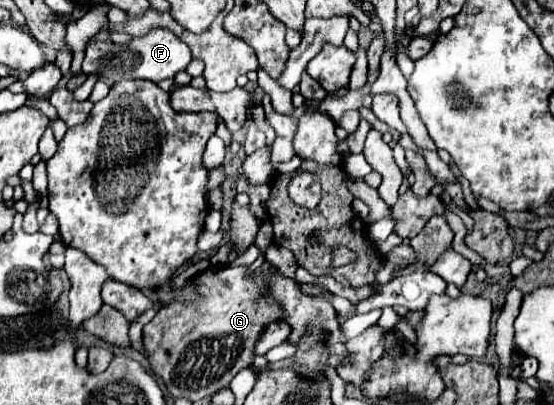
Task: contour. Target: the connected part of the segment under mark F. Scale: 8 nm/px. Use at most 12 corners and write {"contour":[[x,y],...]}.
{"contour":[[170,30],[90,40],[82,72],[108,86],[174,78],[192,60]]}

